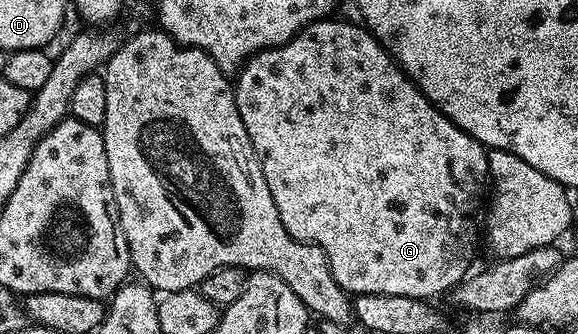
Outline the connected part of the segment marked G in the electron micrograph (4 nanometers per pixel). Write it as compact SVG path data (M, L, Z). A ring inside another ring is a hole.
M323 20L308 24L283 46L271 46L268 50L252 55L246 65L237 71L236 81L233 83L236 108L244 120L248 140L252 140L252 148L264 172L264 180L268 180L268 188L272 192L272 200L276 200L276 212L280 212L284 228L298 241L308 242L322 249L332 268L332 276L336 276L336 284L340 284L342 290L351 296L391 294L437 299L437 294L445 295L471 273L475 265L474 253L478 250L478 242L480 246L480 215L484 210L482 193L488 190L490 172L486 159L487 147L466 134L452 120L448 120L448 116L441 114L369 30L361 25L353 26L350 22L334 21Z

